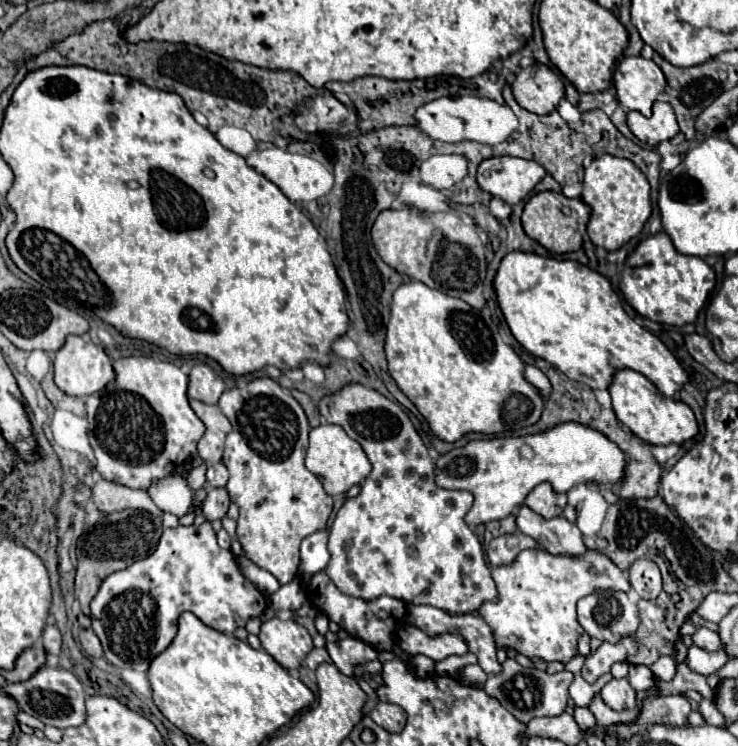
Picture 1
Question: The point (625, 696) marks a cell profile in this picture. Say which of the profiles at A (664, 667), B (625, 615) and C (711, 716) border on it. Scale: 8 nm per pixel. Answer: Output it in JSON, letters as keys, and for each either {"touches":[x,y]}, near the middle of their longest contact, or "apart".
{"A":"apart","B":"apart","C":"apart"}

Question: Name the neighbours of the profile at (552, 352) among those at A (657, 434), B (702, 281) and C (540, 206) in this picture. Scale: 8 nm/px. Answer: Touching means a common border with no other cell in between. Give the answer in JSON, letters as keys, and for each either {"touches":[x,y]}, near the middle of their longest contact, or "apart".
{"A":{"touches":[645,377]},"B":{"touches":[619,294]},"C":{"touches":[557,255]}}

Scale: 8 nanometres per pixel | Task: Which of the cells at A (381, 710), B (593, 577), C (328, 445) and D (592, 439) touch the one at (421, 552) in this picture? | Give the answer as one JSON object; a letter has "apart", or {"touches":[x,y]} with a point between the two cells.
{"A":"apart","B":{"touches":[495,589]},"C":{"touches":[357,443]},"D":{"touches":[455,489]}}

